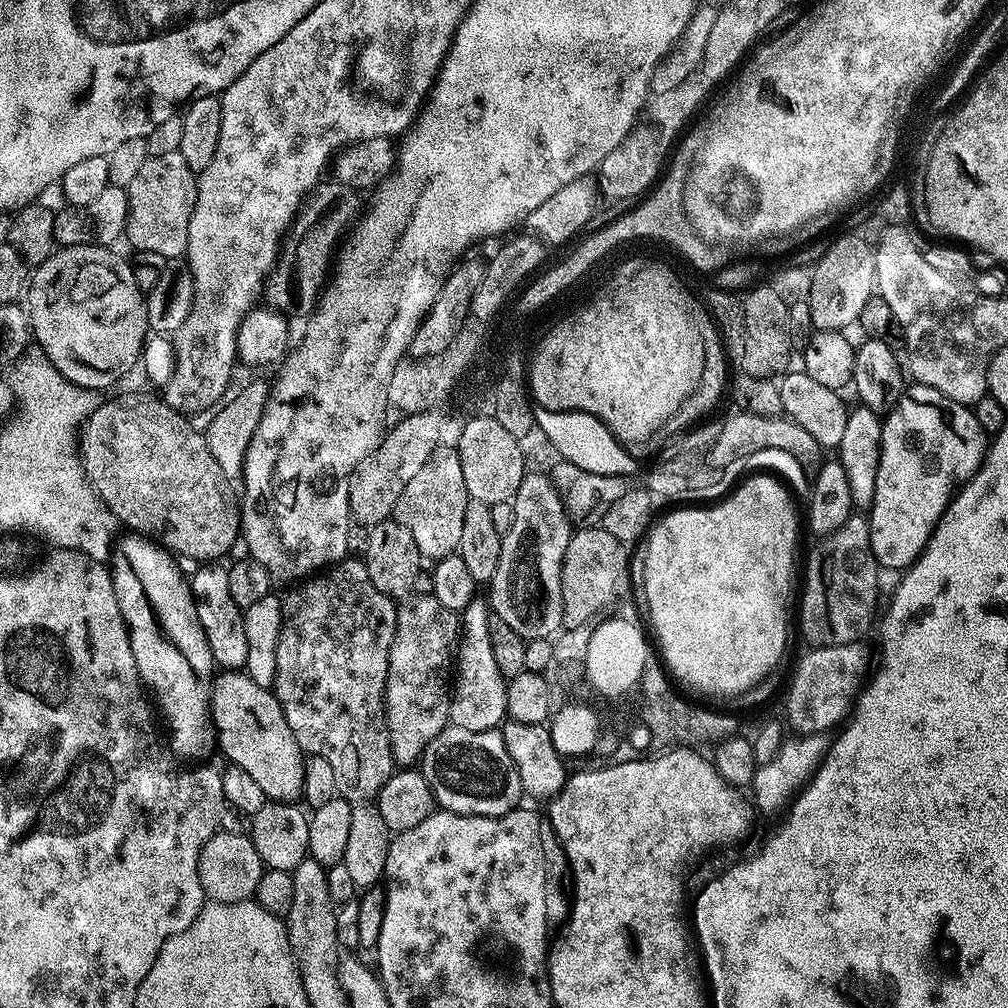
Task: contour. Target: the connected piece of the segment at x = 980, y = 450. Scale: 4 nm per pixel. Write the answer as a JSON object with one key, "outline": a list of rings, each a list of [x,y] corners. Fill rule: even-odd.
{"outline":[[[912,382],[905,387],[900,401],[882,420],[878,482],[866,516],[870,546],[881,569],[907,570],[916,563],[936,531],[936,525],[947,512],[953,496],[981,468],[989,447],[989,437],[982,430],[975,411],[969,405],[954,402],[946,398],[946,394],[925,384]]]}

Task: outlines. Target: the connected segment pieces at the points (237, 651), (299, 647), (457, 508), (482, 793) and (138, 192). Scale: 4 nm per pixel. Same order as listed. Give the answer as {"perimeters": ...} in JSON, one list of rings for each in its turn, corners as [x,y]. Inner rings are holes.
{"perimeters":[[[[205,563],[190,577],[192,597],[196,603],[198,622],[206,634],[206,642],[210,646],[213,665],[224,670],[243,669],[246,662],[246,626],[242,609],[234,602],[230,594],[230,578],[228,569],[223,563]]],[[[345,558],[337,564],[331,565],[327,570],[321,570],[299,582],[293,583],[288,593],[283,593],[280,605],[282,606],[282,626],[278,634],[278,664],[276,677],[272,688],[276,693],[278,702],[282,706],[282,714],[286,714],[286,722],[290,722],[290,730],[294,730],[294,738],[298,746],[308,756],[321,756],[330,762],[334,769],[334,782],[336,791],[343,799],[349,802],[372,802],[380,795],[382,786],[391,778],[394,771],[392,759],[392,747],[388,741],[388,729],[384,722],[384,686],[388,673],[390,660],[390,646],[394,642],[394,630],[396,629],[397,601],[391,596],[382,594],[374,582],[370,582],[370,574],[366,570],[363,559]]],[[[450,446],[436,448],[422,470],[399,494],[394,518],[410,535],[418,546],[425,561],[435,562],[453,555],[460,547],[462,538],[462,517],[470,497],[466,490],[466,478],[462,478],[462,462],[458,450]]],[[[446,727],[426,746],[422,757],[422,771],[426,782],[430,782],[436,803],[445,812],[457,812],[463,816],[504,816],[521,803],[518,770],[506,750],[503,731],[462,730]]],[[[180,151],[174,154],[149,156],[134,182],[126,189],[128,194],[128,226],[126,240],[133,244],[136,252],[150,250],[165,258],[180,258],[188,251],[190,214],[194,214],[196,182],[198,176],[186,166],[186,158]]]]}

